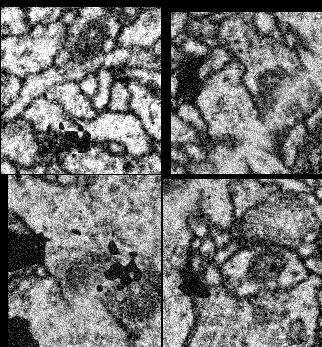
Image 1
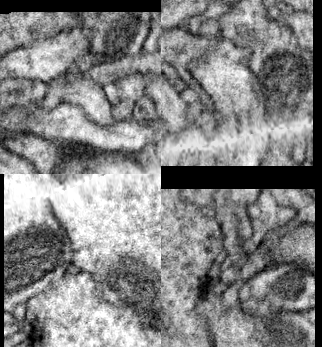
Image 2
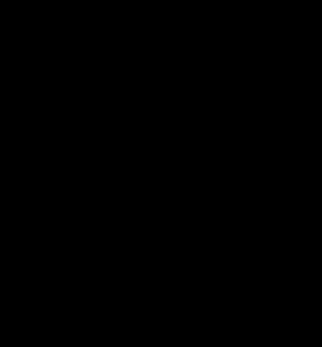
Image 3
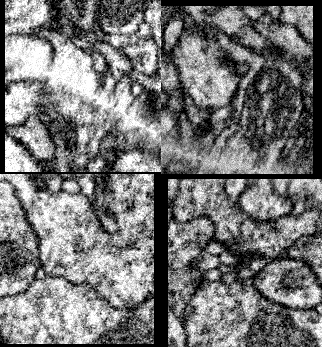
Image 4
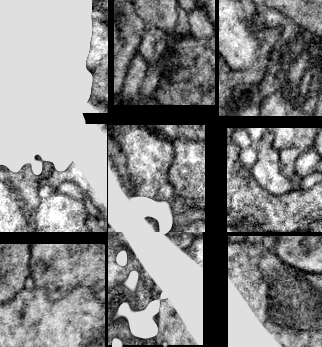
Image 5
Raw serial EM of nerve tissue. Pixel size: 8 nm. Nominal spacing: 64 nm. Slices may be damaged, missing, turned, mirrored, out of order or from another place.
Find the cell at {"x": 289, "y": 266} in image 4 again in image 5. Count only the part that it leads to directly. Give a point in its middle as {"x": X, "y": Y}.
{"x": 307, "y": 249}

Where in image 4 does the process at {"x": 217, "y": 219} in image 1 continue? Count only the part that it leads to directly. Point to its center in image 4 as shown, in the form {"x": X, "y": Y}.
{"x": 238, "y": 155}

